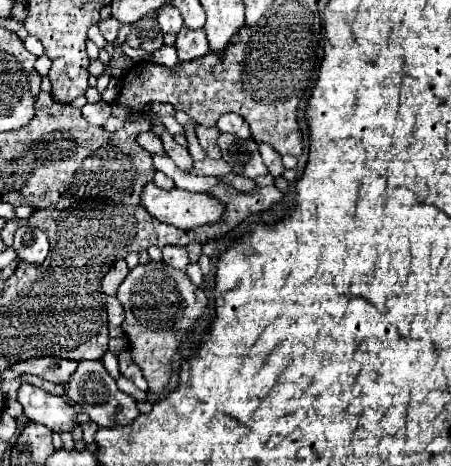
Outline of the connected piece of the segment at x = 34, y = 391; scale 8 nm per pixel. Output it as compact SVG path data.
M23 384L17 400L29 420L39 422L53 432L71 432L77 426L75 408L57 394L49 394L35 384Z

